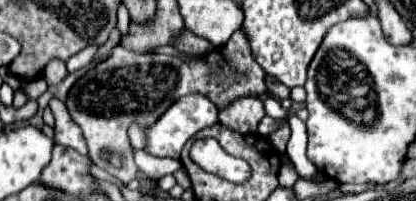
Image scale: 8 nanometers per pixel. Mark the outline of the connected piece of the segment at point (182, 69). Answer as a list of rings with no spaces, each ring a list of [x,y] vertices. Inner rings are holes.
[[[240,28],[224,46],[202,56],[190,54],[188,60],[166,54],[138,54],[120,44],[114,46],[112,54],[88,70],[70,88],[66,98],[66,108],[72,120],[82,128],[88,142],[90,160],[120,182],[128,184],[138,176],[138,168],[132,160],[132,146],[126,136],[132,122],[138,122],[140,126],[152,124],[186,94],[204,94],[218,110],[224,110],[240,98],[266,94],[266,72],[256,64],[246,38],[248,36],[244,36]]]

